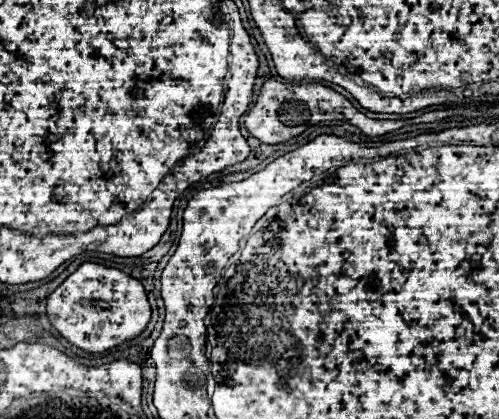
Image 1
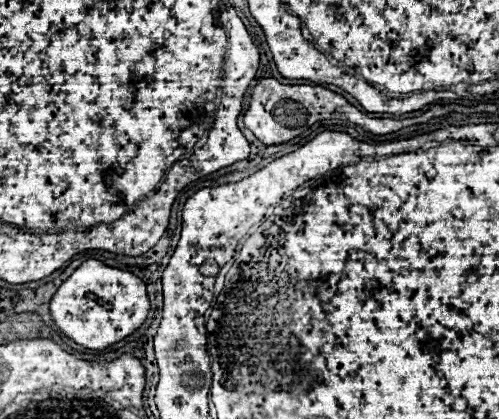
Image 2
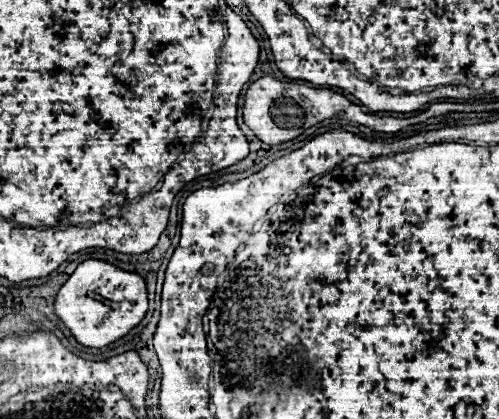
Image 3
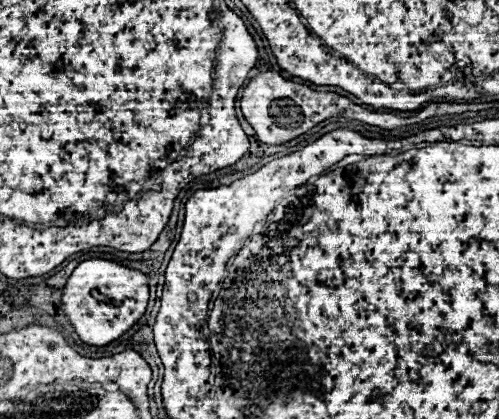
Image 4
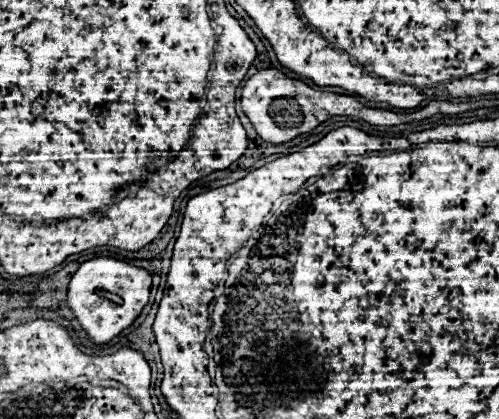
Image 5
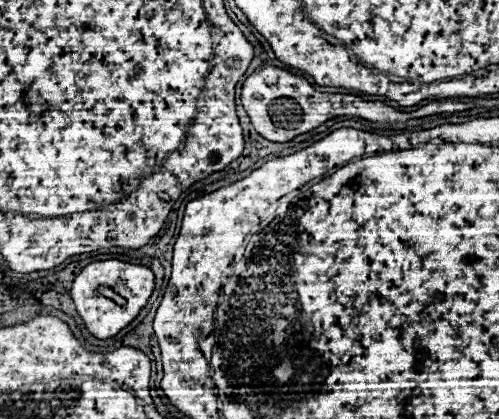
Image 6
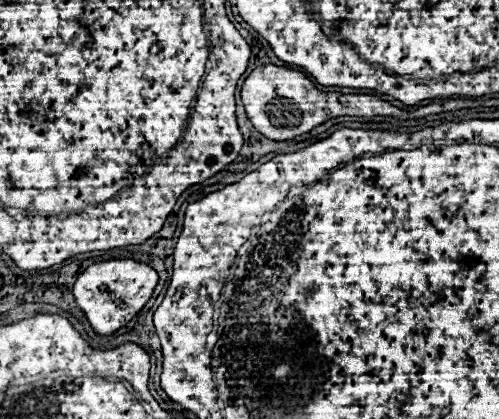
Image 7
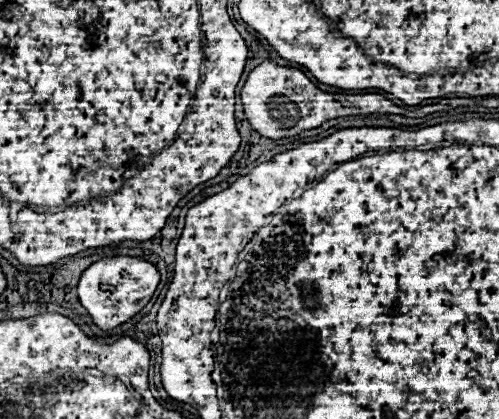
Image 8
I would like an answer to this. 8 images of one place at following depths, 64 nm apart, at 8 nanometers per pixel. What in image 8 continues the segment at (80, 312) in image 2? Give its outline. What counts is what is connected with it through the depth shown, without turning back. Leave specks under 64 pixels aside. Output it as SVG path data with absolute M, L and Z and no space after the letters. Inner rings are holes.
M132 256L102 258L84 270L78 282L78 298L100 330L112 330L136 316L152 298L160 274L154 264Z

